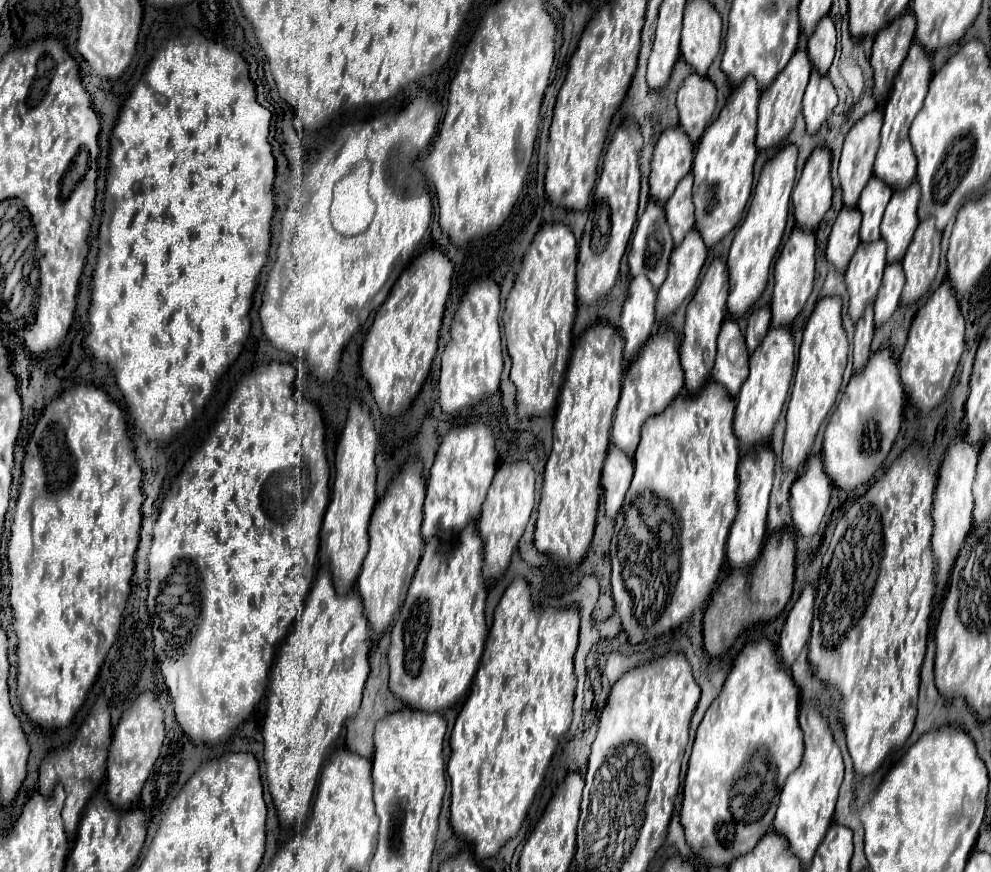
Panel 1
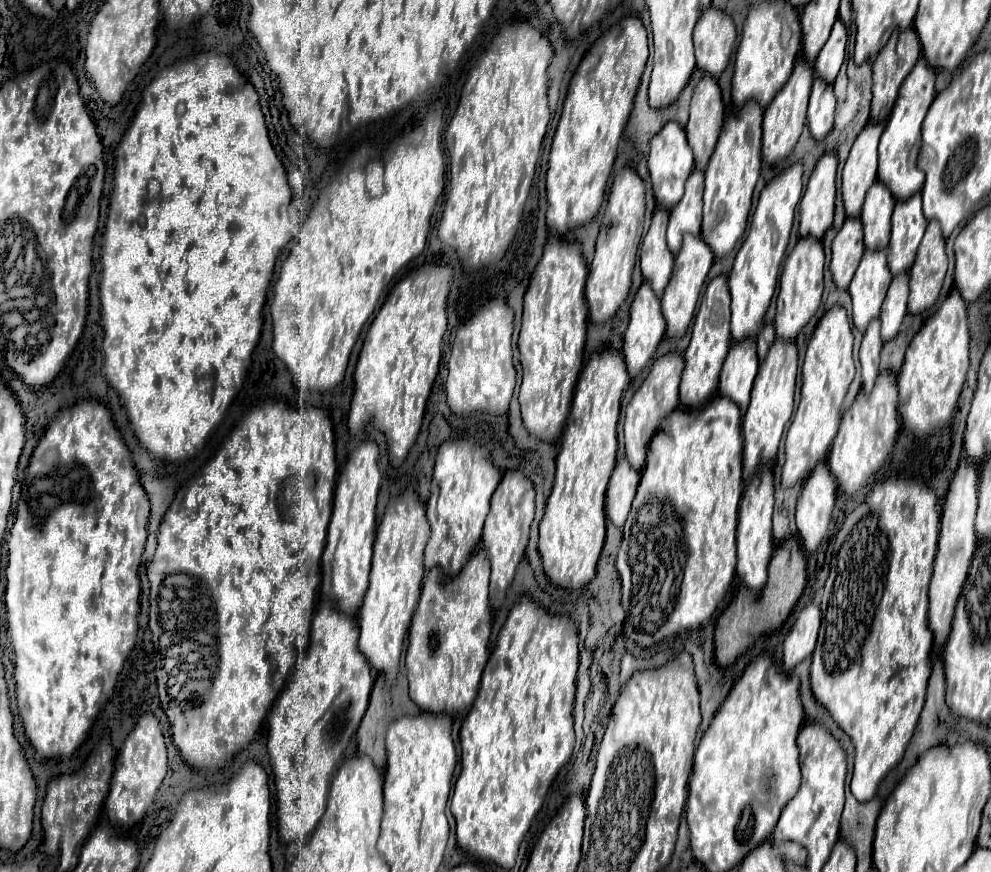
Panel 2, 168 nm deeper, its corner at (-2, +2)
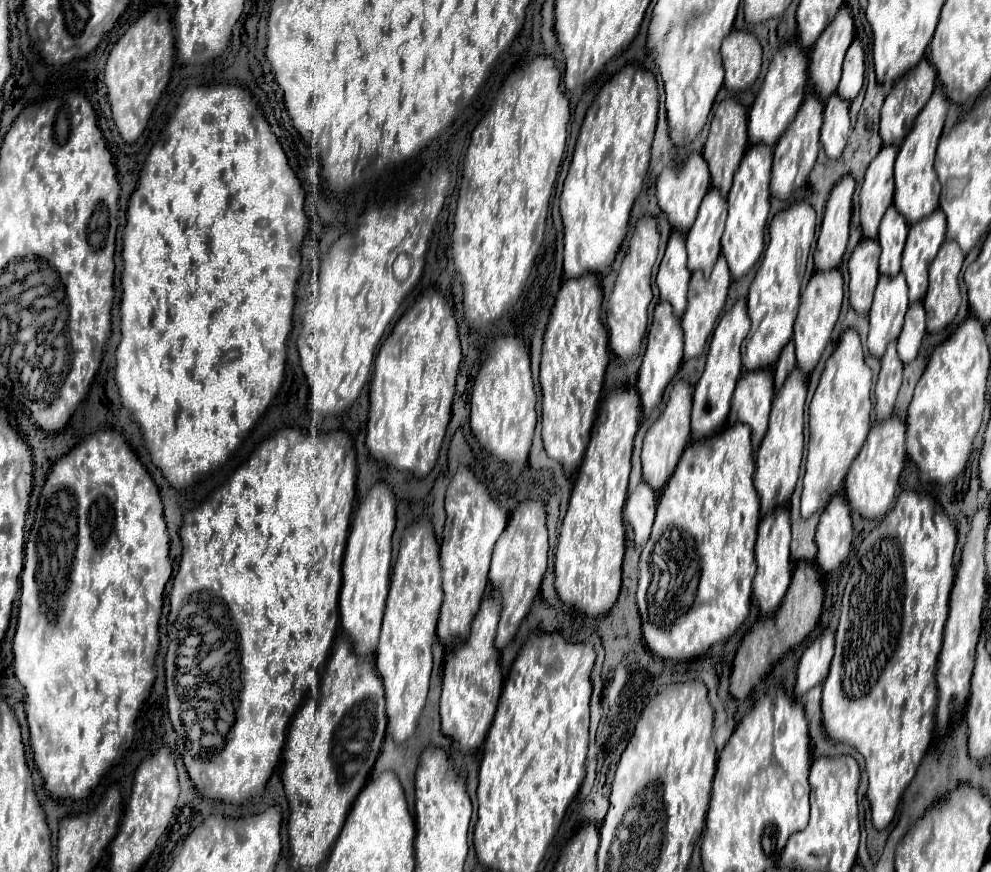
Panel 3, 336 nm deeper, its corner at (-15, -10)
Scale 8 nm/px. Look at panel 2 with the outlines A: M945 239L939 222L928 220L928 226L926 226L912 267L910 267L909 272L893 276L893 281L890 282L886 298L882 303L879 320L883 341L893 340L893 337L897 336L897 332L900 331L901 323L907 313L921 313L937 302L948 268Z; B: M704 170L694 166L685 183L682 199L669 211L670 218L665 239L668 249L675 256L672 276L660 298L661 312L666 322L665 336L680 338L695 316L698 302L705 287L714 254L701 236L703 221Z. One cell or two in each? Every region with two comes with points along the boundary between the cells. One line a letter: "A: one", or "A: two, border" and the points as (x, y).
A: two, border (909, 272), (908, 292), (907, 312)
B: two, border (700, 234), (688, 234), (682, 240), (675, 256)

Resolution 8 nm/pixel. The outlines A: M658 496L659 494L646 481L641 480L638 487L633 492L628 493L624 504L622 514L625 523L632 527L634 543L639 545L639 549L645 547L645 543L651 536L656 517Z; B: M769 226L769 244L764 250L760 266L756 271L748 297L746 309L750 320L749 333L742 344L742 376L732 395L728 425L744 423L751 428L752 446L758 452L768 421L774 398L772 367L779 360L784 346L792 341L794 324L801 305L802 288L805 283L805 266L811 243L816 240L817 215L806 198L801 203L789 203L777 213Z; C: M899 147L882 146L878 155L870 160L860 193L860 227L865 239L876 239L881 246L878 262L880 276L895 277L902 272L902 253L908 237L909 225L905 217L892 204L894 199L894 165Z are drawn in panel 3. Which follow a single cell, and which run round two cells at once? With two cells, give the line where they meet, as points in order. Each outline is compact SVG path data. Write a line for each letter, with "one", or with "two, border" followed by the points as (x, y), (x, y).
A: one
B: two, border (771, 370), (759, 368), (742, 376)
C: two, border (891, 203), (879, 223), (878, 239)

